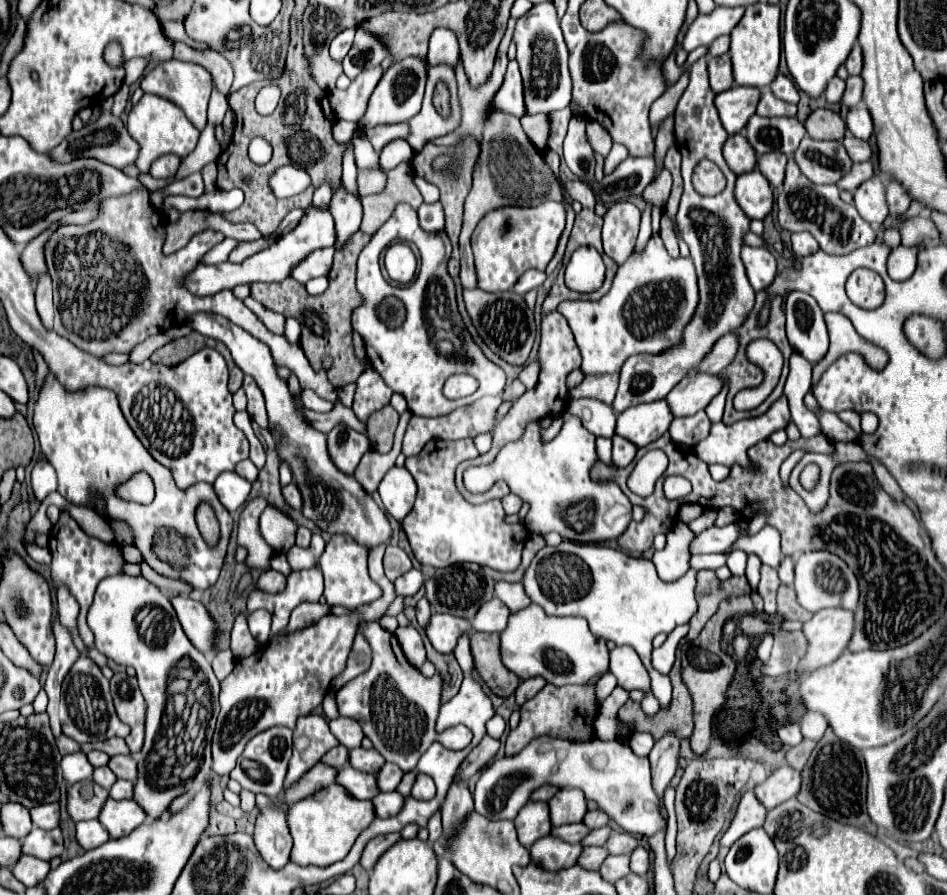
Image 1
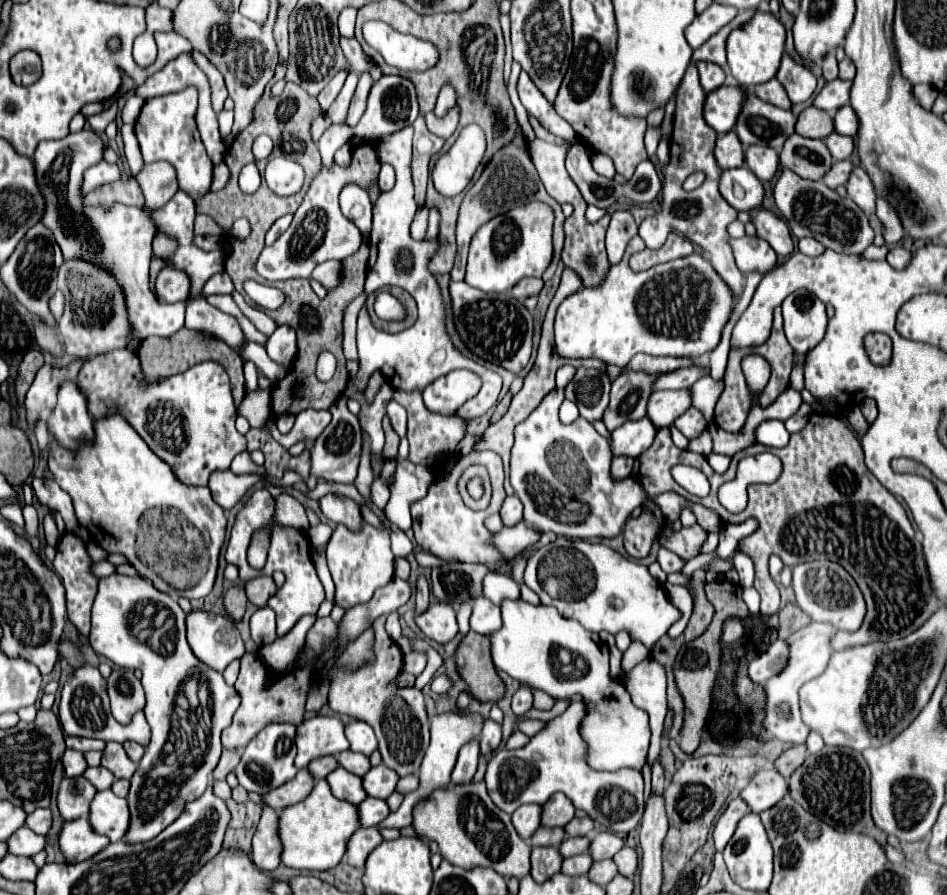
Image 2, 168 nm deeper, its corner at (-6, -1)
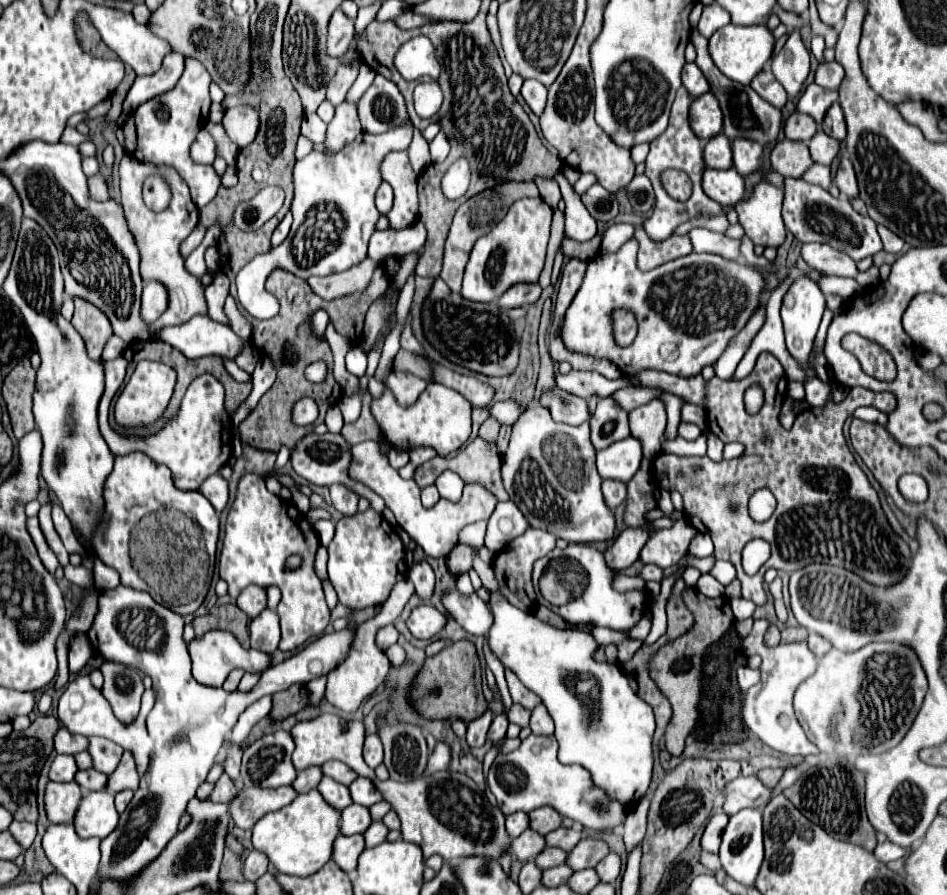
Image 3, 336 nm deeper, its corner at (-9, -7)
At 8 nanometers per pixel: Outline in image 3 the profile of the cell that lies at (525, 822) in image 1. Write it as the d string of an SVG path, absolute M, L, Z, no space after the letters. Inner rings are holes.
M518 811L518 813L512 813L512 815L506 815L506 833L514 839L518 837L522 831L528 829L528 815Z

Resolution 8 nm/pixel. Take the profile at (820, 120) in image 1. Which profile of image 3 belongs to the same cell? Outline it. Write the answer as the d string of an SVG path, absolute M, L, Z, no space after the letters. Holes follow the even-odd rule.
M792 113L786 121L784 121L784 135L786 139L792 141L810 141L810 137L816 131L816 123L814 119L810 119L810 115L802 115L802 113Z

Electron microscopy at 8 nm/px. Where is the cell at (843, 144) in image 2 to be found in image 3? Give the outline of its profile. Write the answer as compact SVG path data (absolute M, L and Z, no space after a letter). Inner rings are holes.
M820 127L816 131L816 135L810 139L808 143L808 149L810 149L810 157L814 163L822 163L822 165L830 165L832 159L836 157L838 149L840 149L840 143L836 139L830 139Z

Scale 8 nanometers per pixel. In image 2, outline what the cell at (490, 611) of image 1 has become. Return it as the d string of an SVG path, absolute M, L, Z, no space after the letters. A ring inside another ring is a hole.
M479 597L479 601L473 601L473 615L471 615L471 629L481 635L491 635L499 631L503 625L501 621L501 607L491 603L485 597Z

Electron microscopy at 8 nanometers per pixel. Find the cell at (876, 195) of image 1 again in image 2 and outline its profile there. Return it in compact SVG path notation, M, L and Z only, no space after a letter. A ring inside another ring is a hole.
M855 167L855 173L851 173L851 181L847 183L847 193L863 209L865 215L875 213L875 201L877 201L875 187L863 167Z

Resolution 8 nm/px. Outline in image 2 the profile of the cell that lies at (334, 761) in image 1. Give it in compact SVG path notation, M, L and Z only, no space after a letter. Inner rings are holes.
M325 755L325 757L319 757L315 761L311 761L309 765L309 771L313 773L315 779L325 779L333 769L337 769L339 763L337 763L337 757L335 755Z

